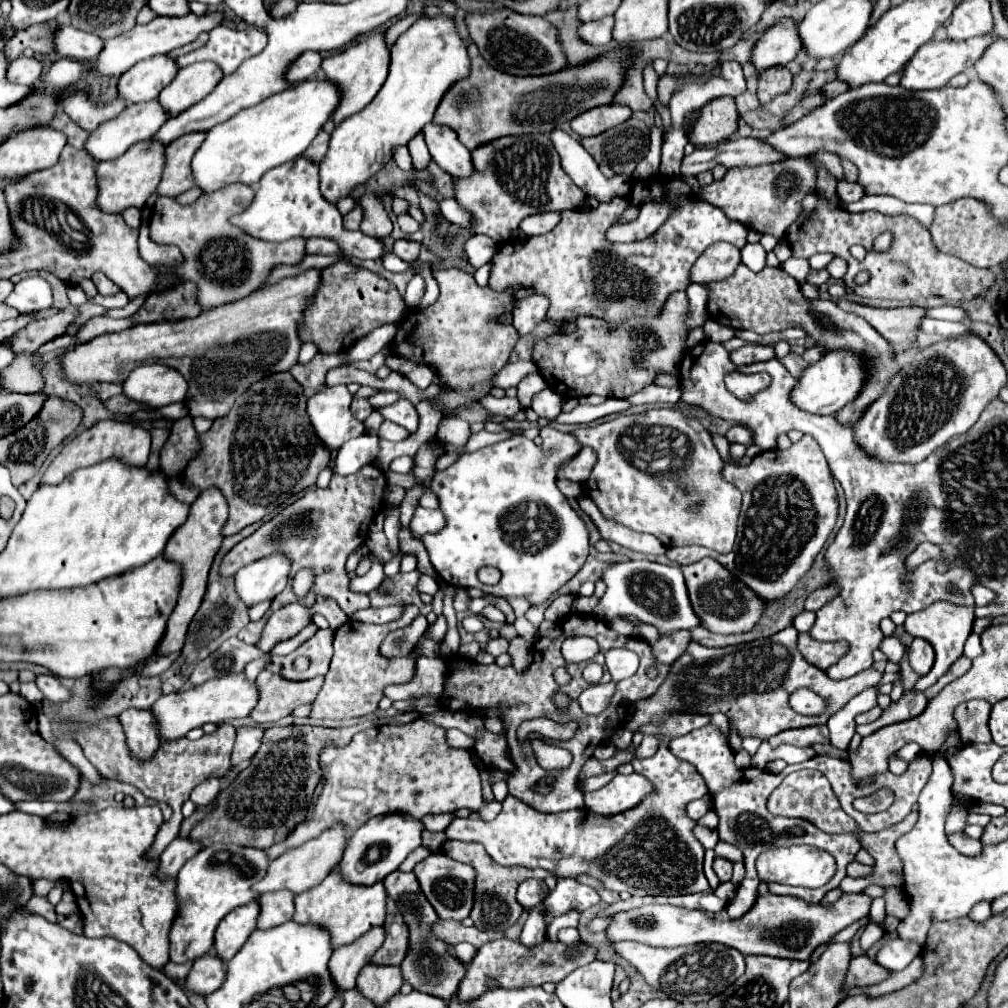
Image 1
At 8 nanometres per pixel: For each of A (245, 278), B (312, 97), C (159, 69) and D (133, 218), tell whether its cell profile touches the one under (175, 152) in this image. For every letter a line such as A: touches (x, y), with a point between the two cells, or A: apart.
A: touches (167, 196)
B: touches (193, 158)
C: apart
D: apart

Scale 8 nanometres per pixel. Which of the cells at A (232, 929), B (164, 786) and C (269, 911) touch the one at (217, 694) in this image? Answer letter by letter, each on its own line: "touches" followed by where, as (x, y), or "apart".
A: apart
B: touches (172, 739)
C: apart

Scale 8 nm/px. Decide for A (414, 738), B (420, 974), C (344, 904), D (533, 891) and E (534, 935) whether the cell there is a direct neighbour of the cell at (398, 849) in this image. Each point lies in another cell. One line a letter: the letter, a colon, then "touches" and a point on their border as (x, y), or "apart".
A: touches (386, 814)
B: touches (389, 874)
C: touches (353, 882)
D: apart
E: apart

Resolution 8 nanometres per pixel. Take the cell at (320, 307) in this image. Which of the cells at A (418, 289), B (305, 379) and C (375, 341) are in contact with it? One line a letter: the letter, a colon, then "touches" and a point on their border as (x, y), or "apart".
A: touches (405, 303)
B: touches (333, 352)
C: touches (370, 332)

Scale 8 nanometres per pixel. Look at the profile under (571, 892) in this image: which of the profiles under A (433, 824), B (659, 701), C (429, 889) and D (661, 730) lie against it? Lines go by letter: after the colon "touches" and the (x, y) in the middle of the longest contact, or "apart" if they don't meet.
A: apart
B: apart
C: apart
D: touches (566, 877)

